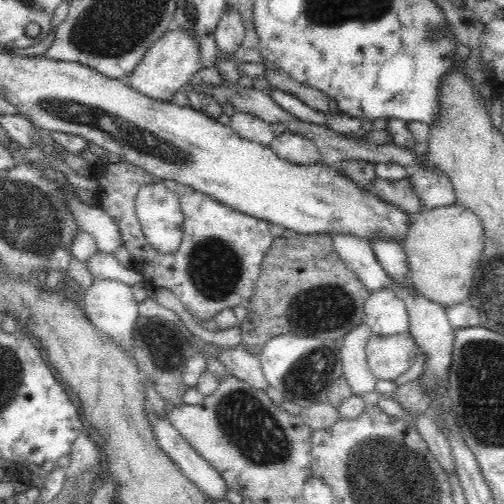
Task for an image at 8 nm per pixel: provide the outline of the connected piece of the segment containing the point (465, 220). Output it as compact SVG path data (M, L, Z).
M453 203L422 210L410 218L410 226L400 243L406 251L412 283L418 293L444 308L468 302L484 248L484 229L478 215Z

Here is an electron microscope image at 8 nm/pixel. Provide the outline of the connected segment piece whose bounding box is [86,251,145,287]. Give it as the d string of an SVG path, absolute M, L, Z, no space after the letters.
M98 251L87 261L86 265L96 280L116 280L130 287L145 281L136 269L123 267L112 254Z

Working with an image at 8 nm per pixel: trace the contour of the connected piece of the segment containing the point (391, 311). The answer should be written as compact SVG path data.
M395 286L372 291L365 303L365 318L364 323L371 329L373 335L393 336L409 331L410 317L404 301L400 296L396 295Z

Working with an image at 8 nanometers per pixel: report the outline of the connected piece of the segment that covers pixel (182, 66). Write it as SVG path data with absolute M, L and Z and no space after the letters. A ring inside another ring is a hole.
M173 24L144 53L136 68L133 68L131 74L125 79L126 84L154 100L170 101L180 88L186 86L195 72L206 67L200 58L199 50L198 39L189 30Z

